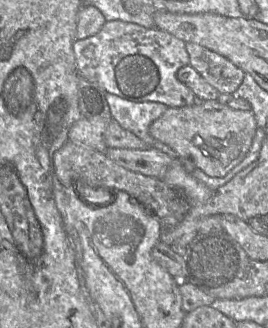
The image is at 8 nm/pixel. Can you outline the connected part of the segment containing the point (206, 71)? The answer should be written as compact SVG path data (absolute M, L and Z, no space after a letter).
M186 42L189 65L219 93L234 94L241 85L244 71L226 57L199 44Z

